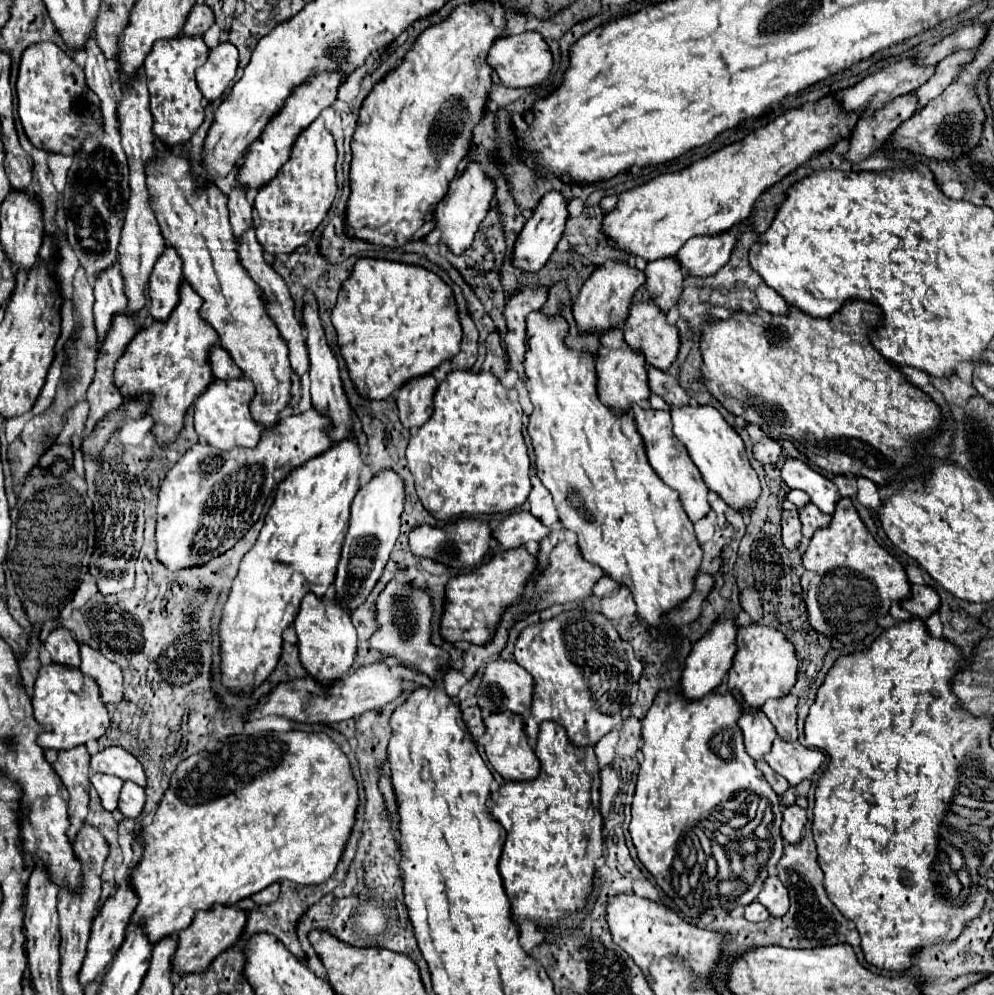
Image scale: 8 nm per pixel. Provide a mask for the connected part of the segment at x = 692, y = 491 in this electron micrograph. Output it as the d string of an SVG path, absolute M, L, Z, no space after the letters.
M532 312L526 326L528 350L524 368L528 376L526 384L530 390L530 400L534 404L534 412L530 414L528 422L528 434L532 438L536 456L536 476L552 494L564 528L578 534L578 548L584 560L600 566L606 576L630 590L636 602L636 616L648 632L654 630L654 636L670 638L672 630L662 624L662 616L674 608L680 608L682 600L686 600L686 596L690 596L694 590L694 576L700 570L702 548L694 536L692 522L702 520L710 512L710 504L706 500L710 490L706 488L698 468L694 468L686 448L678 444L678 438L670 428L670 412L642 410L640 406L634 406L634 418L628 414L616 416L598 400L594 356L564 346L564 336L568 332L566 320L562 316L548 318L542 312Z

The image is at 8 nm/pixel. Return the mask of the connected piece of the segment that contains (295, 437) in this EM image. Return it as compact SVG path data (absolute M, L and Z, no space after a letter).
M310 408L308 412L280 418L278 426L264 430L258 446L250 450L236 448L236 450L222 452L218 448L212 448L210 444L200 444L200 442L194 444L174 464L174 468L166 474L160 486L158 514L156 514L156 558L158 562L164 564L168 570L176 572L182 568L204 566L214 556L220 556L226 550L230 550L256 524L274 486L278 486L292 468L326 452L332 446L328 438L328 426L330 426L330 420L320 416L314 408Z

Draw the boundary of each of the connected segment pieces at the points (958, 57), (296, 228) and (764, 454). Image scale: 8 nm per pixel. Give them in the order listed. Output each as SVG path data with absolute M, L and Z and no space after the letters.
M970 50L970 52L954 52L946 60L938 62L936 74L916 90L918 108L924 108L930 100L940 96L952 84L952 80L960 74L960 68L966 66L970 60L974 60L974 50Z
M316 118L296 138L290 160L278 170L276 178L270 184L266 184L256 196L254 208L260 216L256 238L270 256L294 252L298 246L308 242L316 226L324 220L336 196L334 164L336 164L334 138L326 130L324 120Z
M762 438L754 448L754 458L762 464L776 464L780 454L782 454L782 448L780 448L780 442L776 440L770 440L770 438Z

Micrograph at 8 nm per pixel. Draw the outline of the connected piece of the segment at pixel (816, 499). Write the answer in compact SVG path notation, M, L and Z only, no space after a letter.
M788 458L782 466L782 480L790 488L804 490L810 502L818 506L824 514L832 514L838 502L838 488L820 472L814 472L808 464Z

